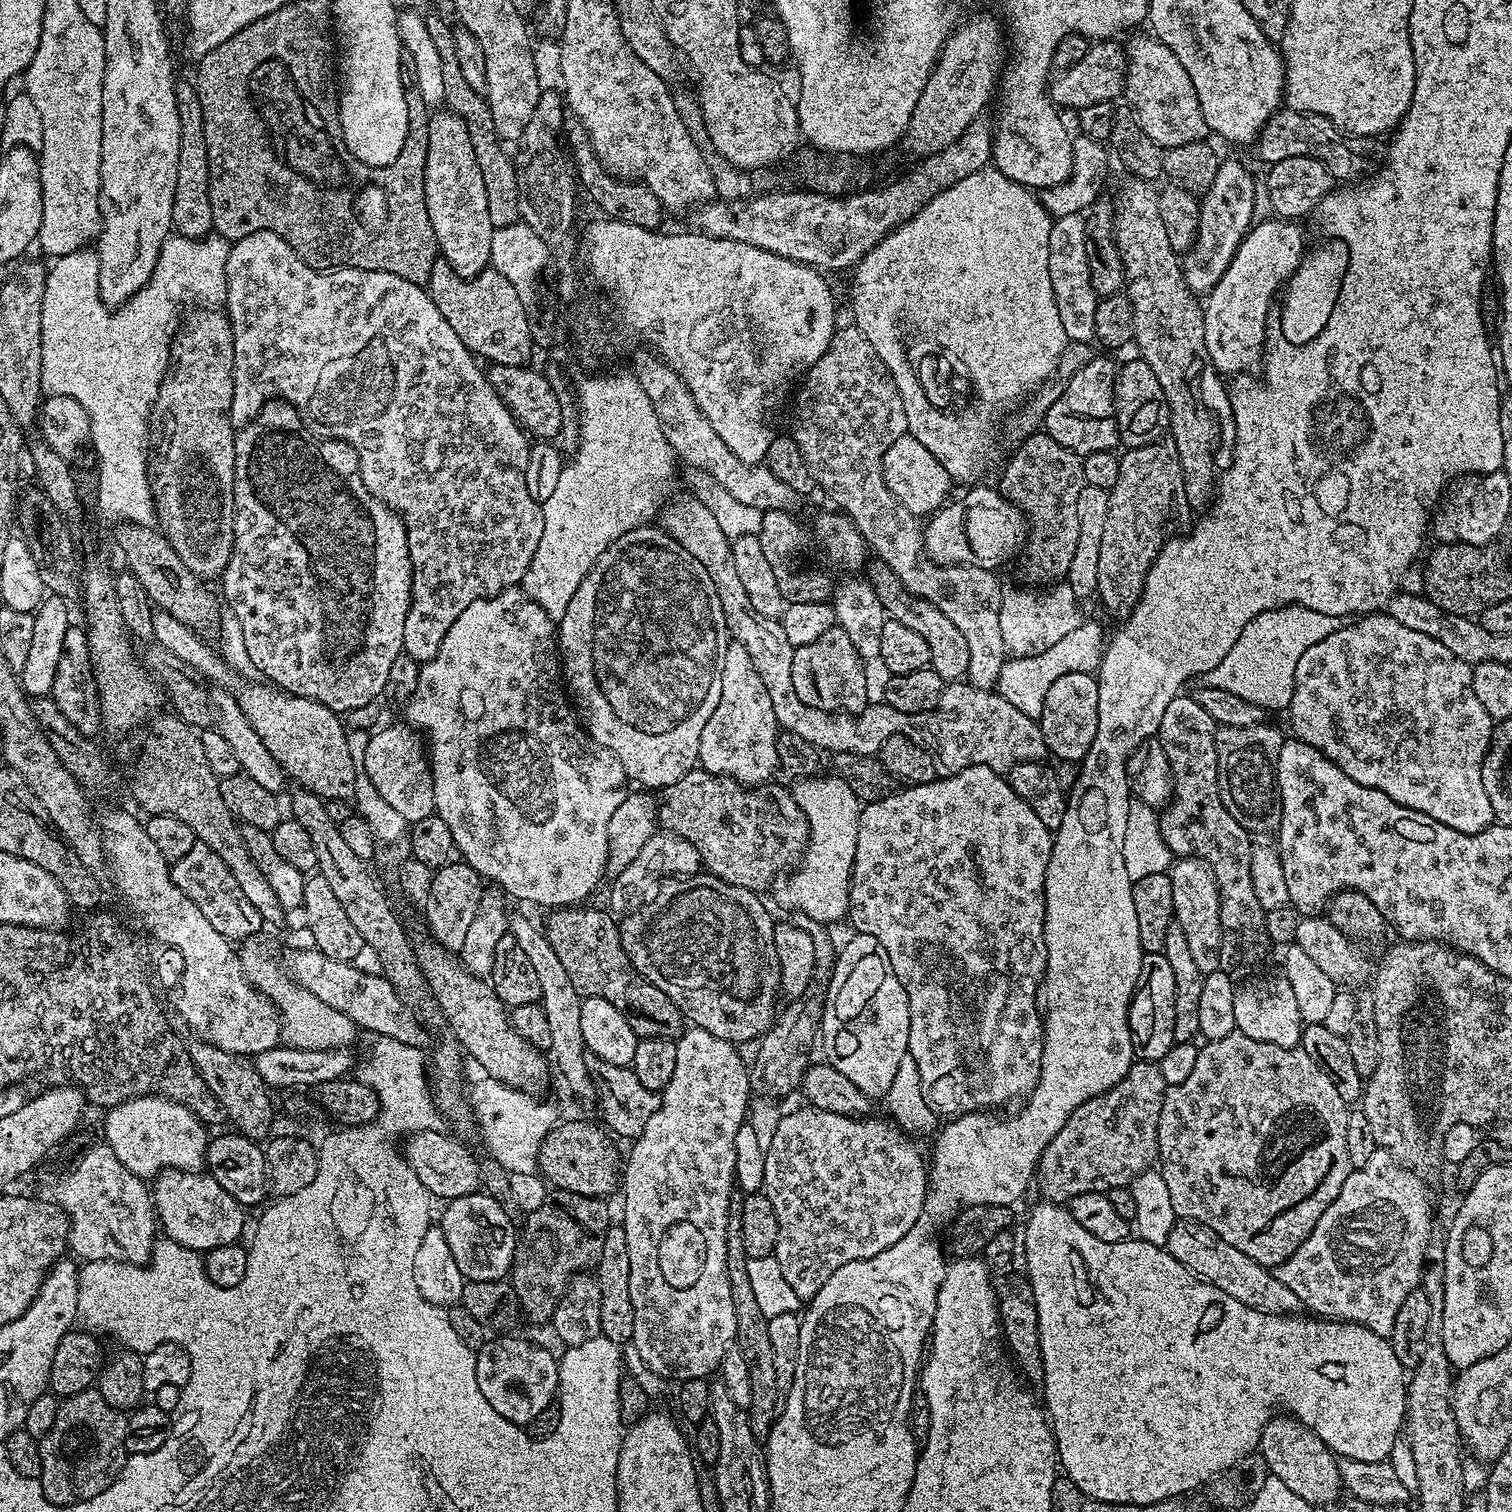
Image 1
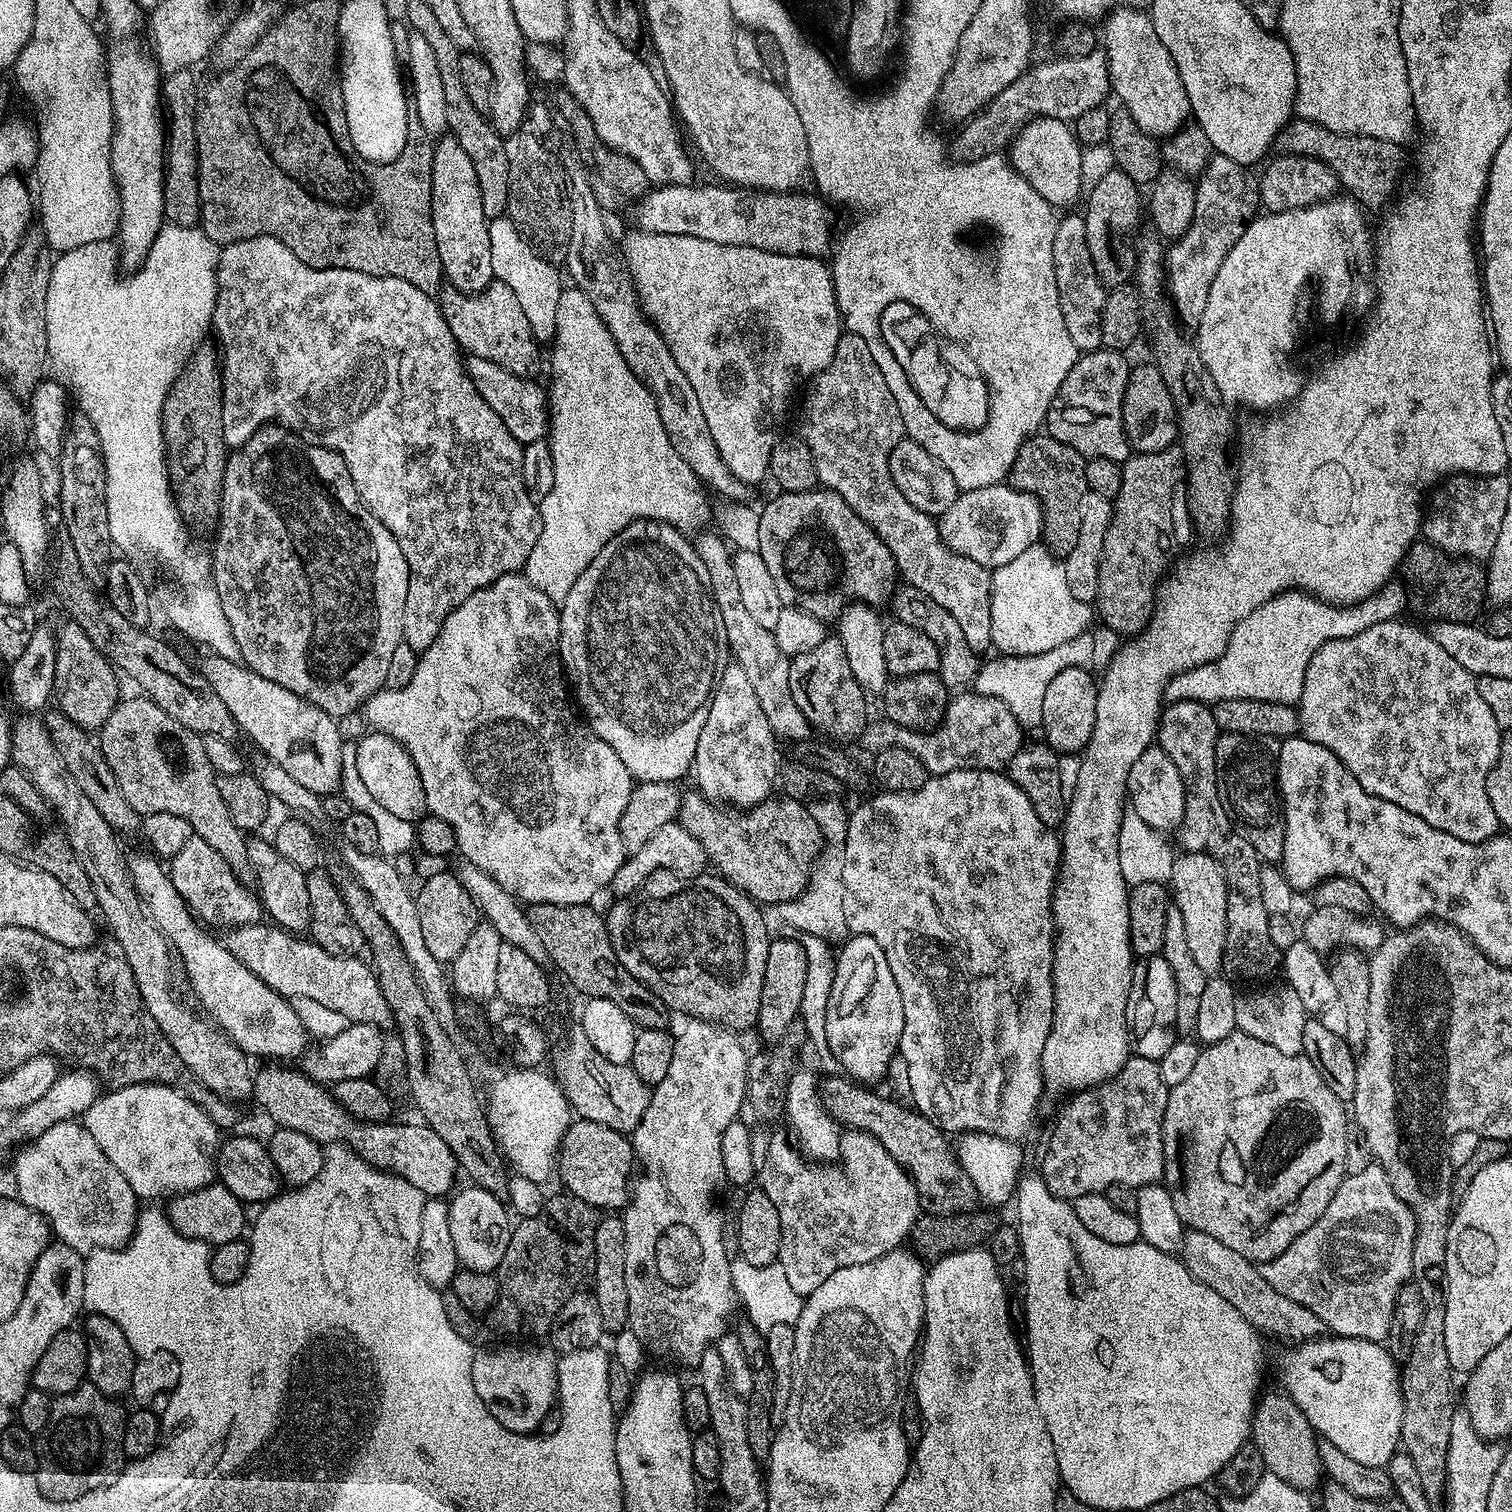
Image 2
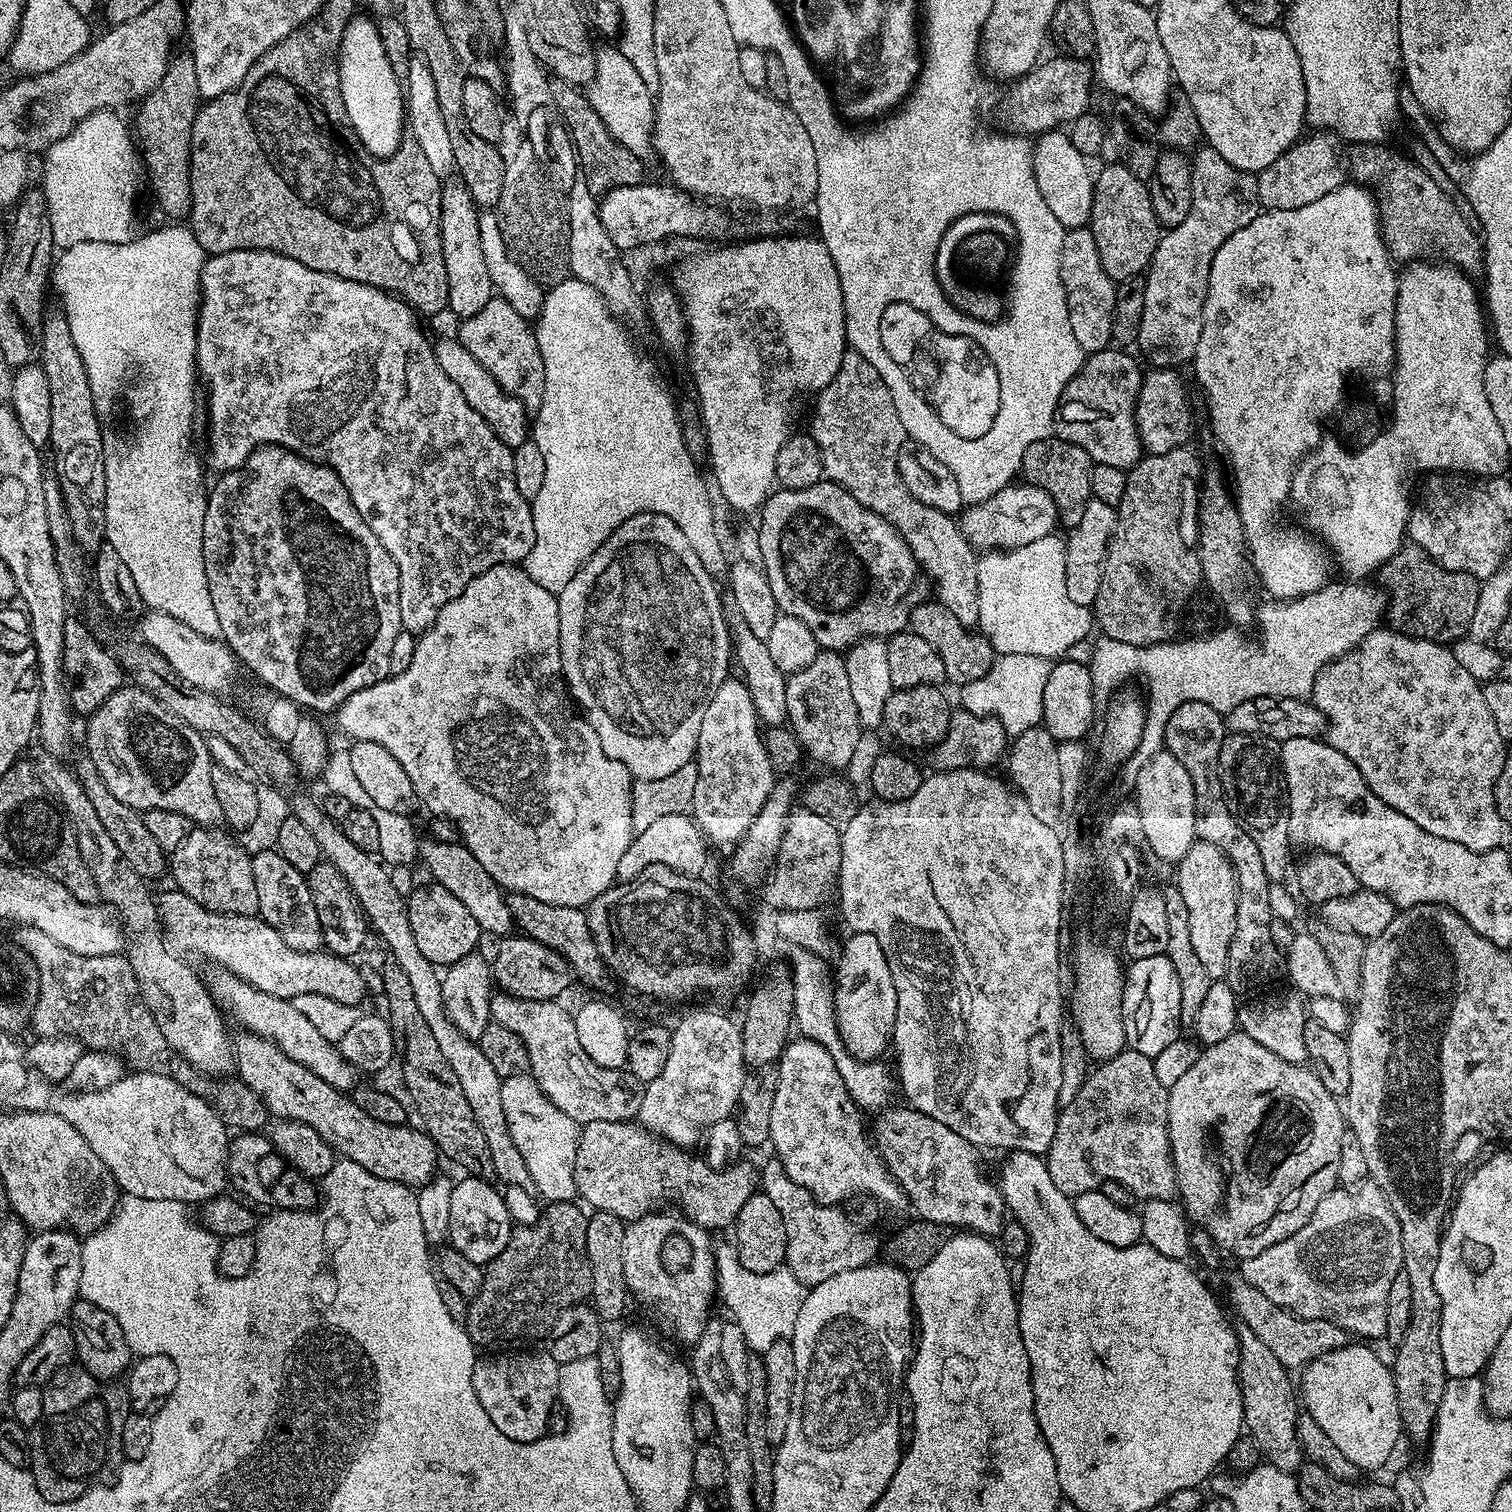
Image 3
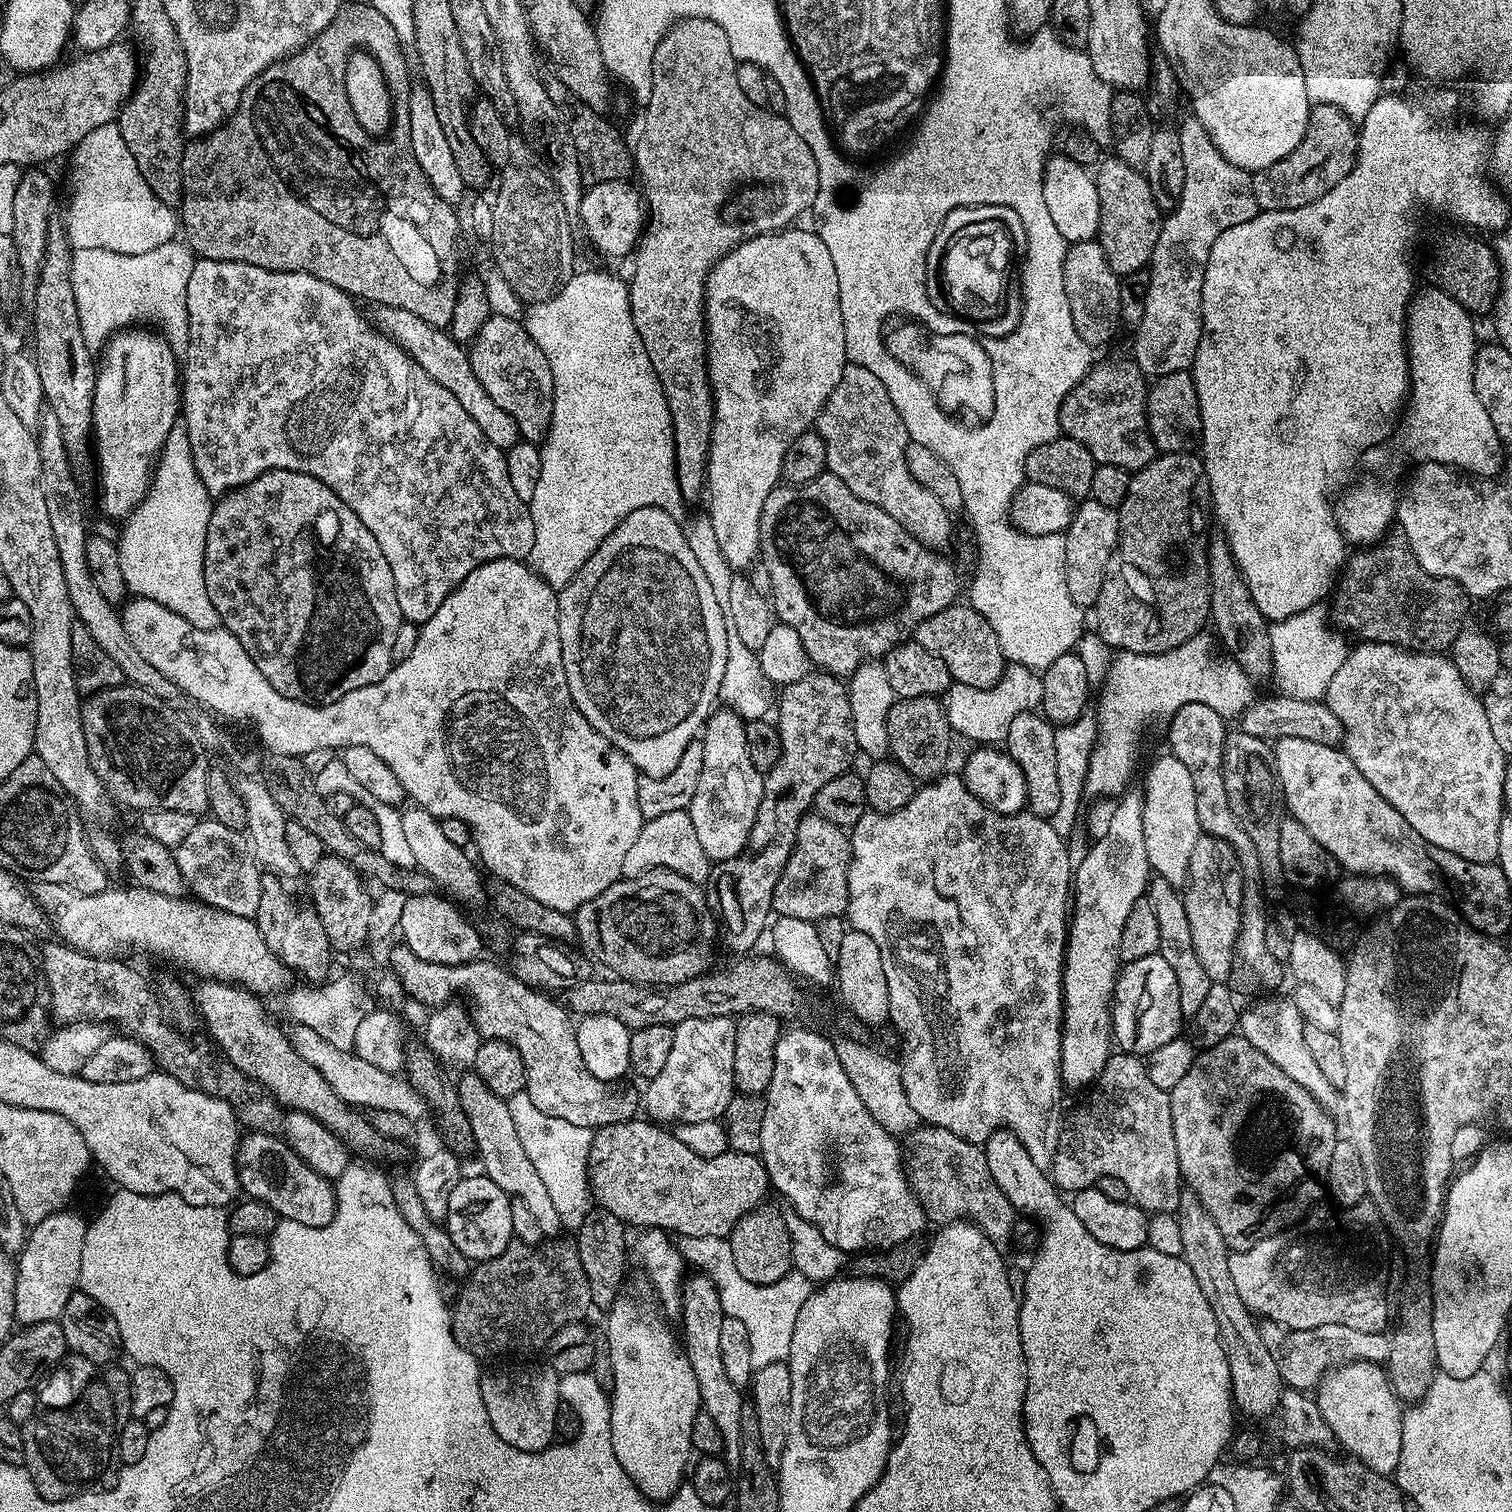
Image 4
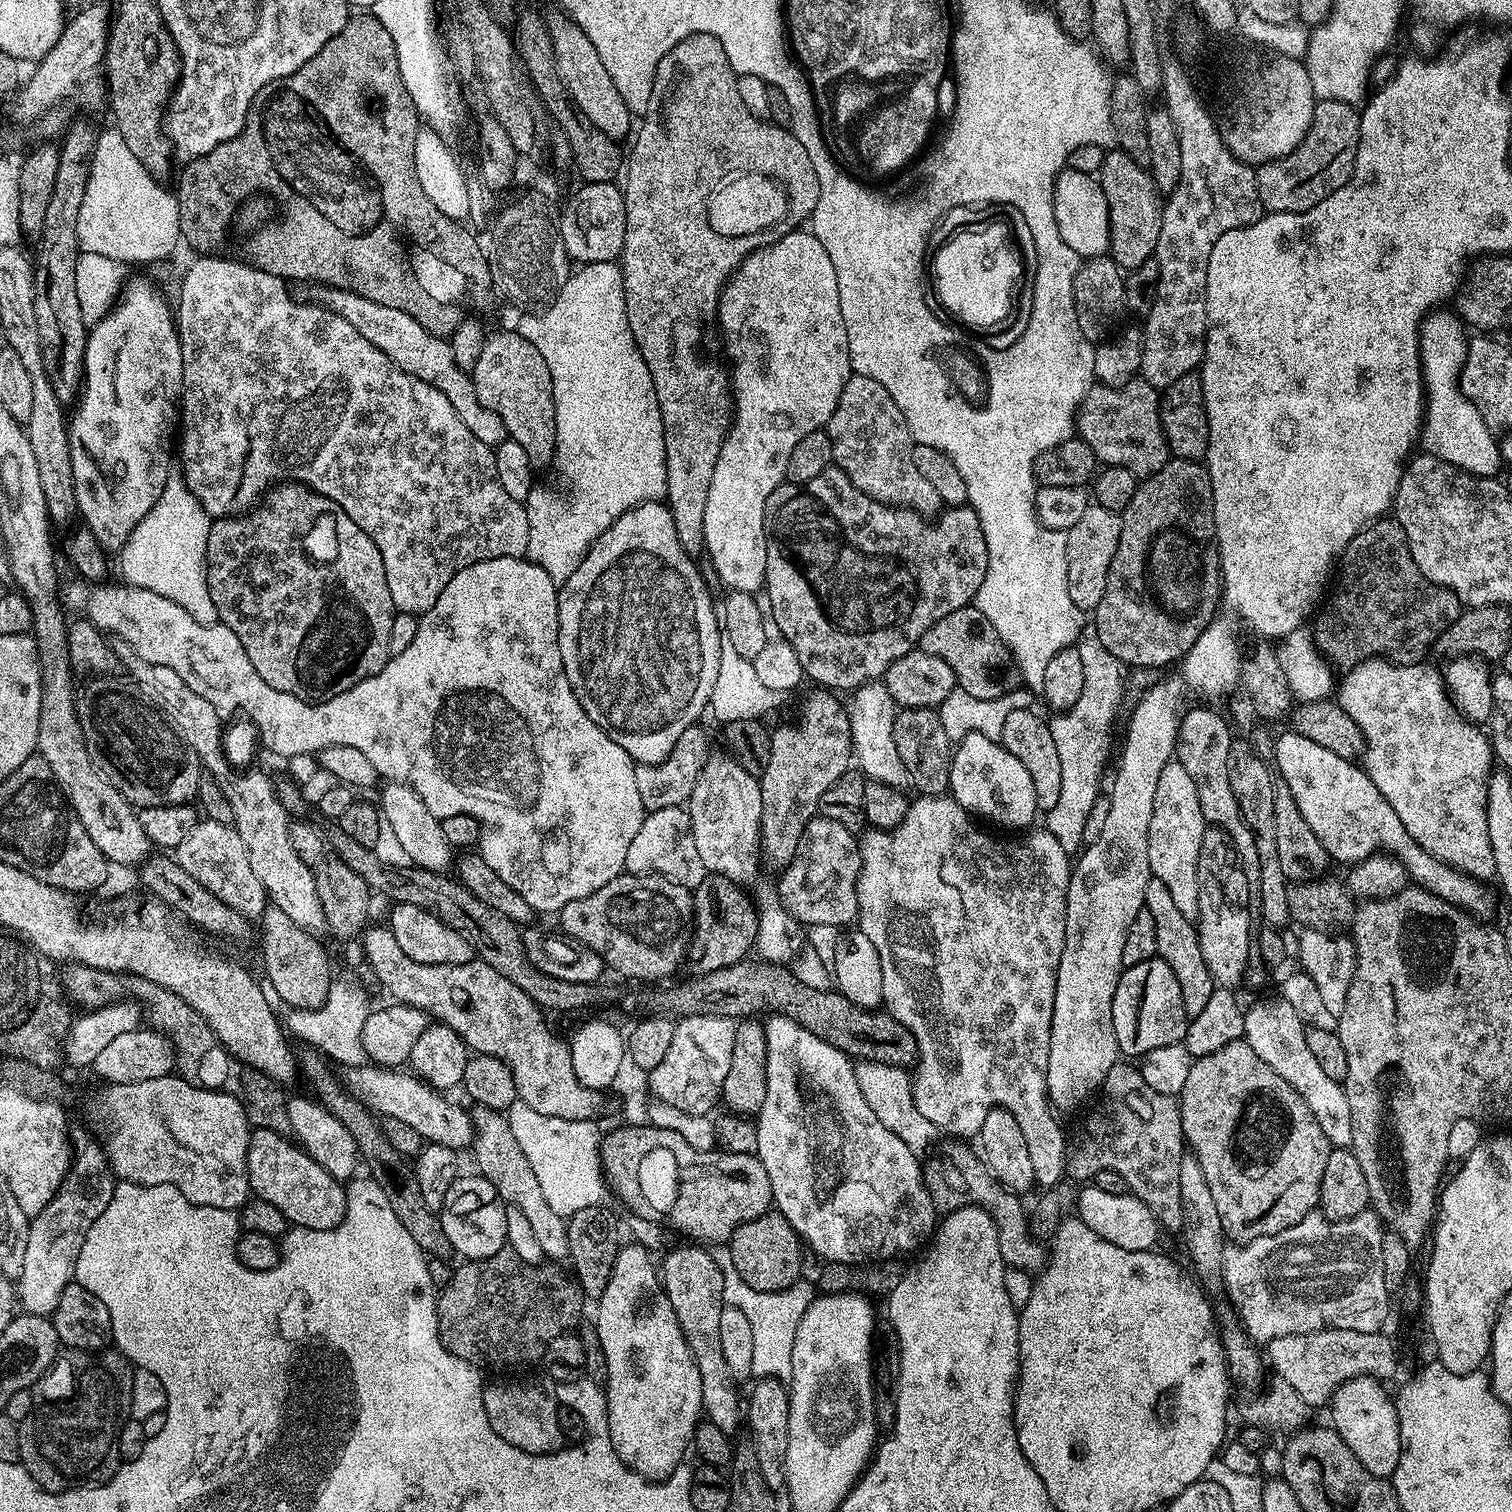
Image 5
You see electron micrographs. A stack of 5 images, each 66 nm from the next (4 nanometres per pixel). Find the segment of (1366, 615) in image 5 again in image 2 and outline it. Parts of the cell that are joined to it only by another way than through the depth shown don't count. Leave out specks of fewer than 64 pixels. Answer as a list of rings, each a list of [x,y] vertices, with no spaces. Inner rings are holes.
[[[1417,542],[1404,557],[1403,575],[1416,592],[1420,592],[1420,604],[1433,621],[1449,620],[1455,624],[1475,621],[1480,607],[1486,604],[1487,578],[1485,565],[1472,558],[1461,558],[1443,552],[1434,544]]]

